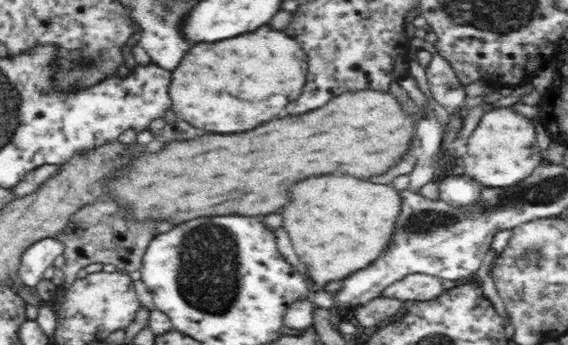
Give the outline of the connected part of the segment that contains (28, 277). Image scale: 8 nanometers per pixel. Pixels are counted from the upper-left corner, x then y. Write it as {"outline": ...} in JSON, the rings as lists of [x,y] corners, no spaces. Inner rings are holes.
{"outline":[[[52,236],[35,242],[22,254],[22,266],[18,270],[19,281],[28,287],[36,287],[46,268],[64,252],[65,243]]]}

